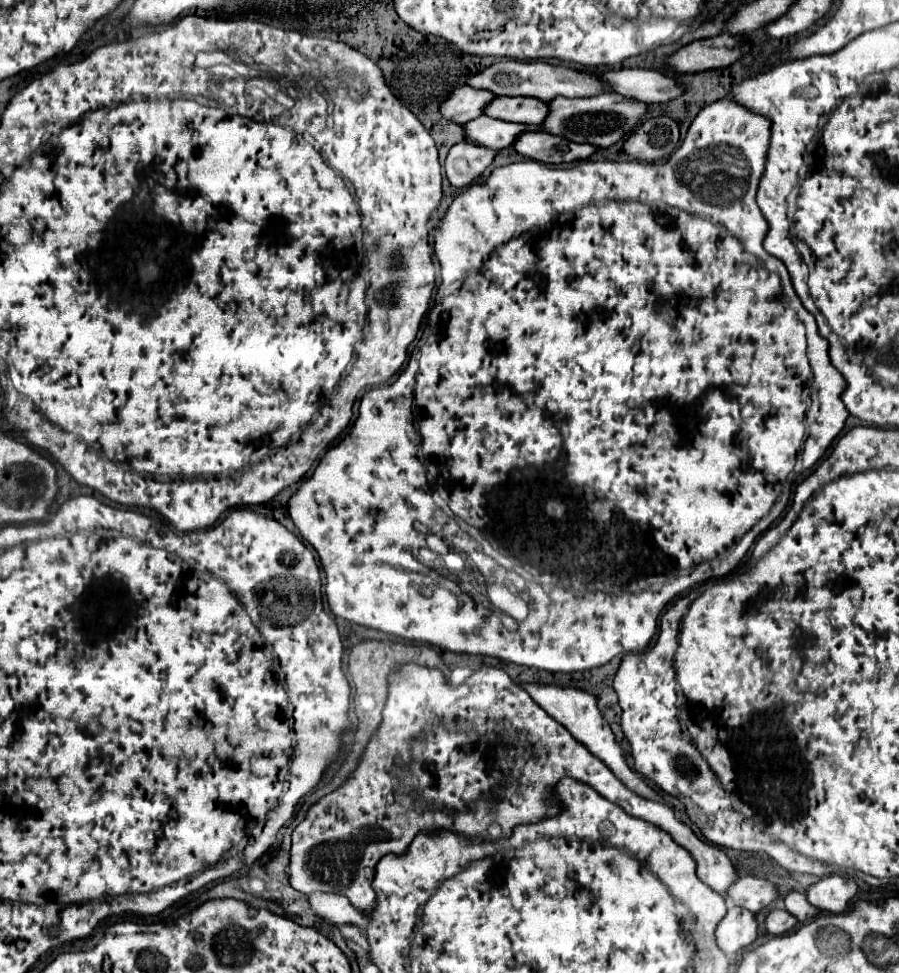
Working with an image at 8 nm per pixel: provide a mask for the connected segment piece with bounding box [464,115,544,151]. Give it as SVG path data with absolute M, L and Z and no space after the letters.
M482 115L474 121L468 121L464 125L466 133L472 137L472 141L484 145L484 147L492 147L496 151L510 147L524 131L542 131L542 125L522 125L522 123L510 123L510 121L500 121L500 119L492 119L488 115Z

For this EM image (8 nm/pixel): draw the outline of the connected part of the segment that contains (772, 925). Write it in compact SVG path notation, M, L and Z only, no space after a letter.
M772 909L766 917L766 929L772 935L784 935L788 931L792 931L798 925L796 917L788 915L788 911L784 909Z

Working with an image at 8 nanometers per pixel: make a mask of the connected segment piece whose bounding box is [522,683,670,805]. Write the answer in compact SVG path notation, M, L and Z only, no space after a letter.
M534 683L534 685L522 685L528 693L530 693L530 697L550 715L550 717L554 717L556 721L560 721L570 733L572 733L572 737L576 739L576 741L580 741L584 747L588 747L588 751L592 753L592 755L596 755L600 761L604 761L608 767L610 767L610 771L630 789L630 791L634 791L636 795L640 795L640 797L646 797L646 799L652 799L652 801L660 801L660 803L664 803L664 805L670 805L662 795L658 795L638 773L634 773L628 765L626 765L626 761L624 761L624 755L622 755L622 749L620 749L620 745L616 743L616 739L614 739L614 735L612 735L612 731L610 731L610 725L604 721L604 717L600 715L600 711L598 711L598 707L596 707L596 699L592 697L592 695L588 695L588 693L584 693L584 691L580 691L580 689L572 689L572 687L556 687L556 685L538 685L538 683Z

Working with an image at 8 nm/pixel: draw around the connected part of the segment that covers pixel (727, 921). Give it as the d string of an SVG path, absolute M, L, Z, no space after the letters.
M730 907L726 917L716 929L716 939L726 955L736 955L744 947L752 945L758 937L756 913L744 911L744 907Z

